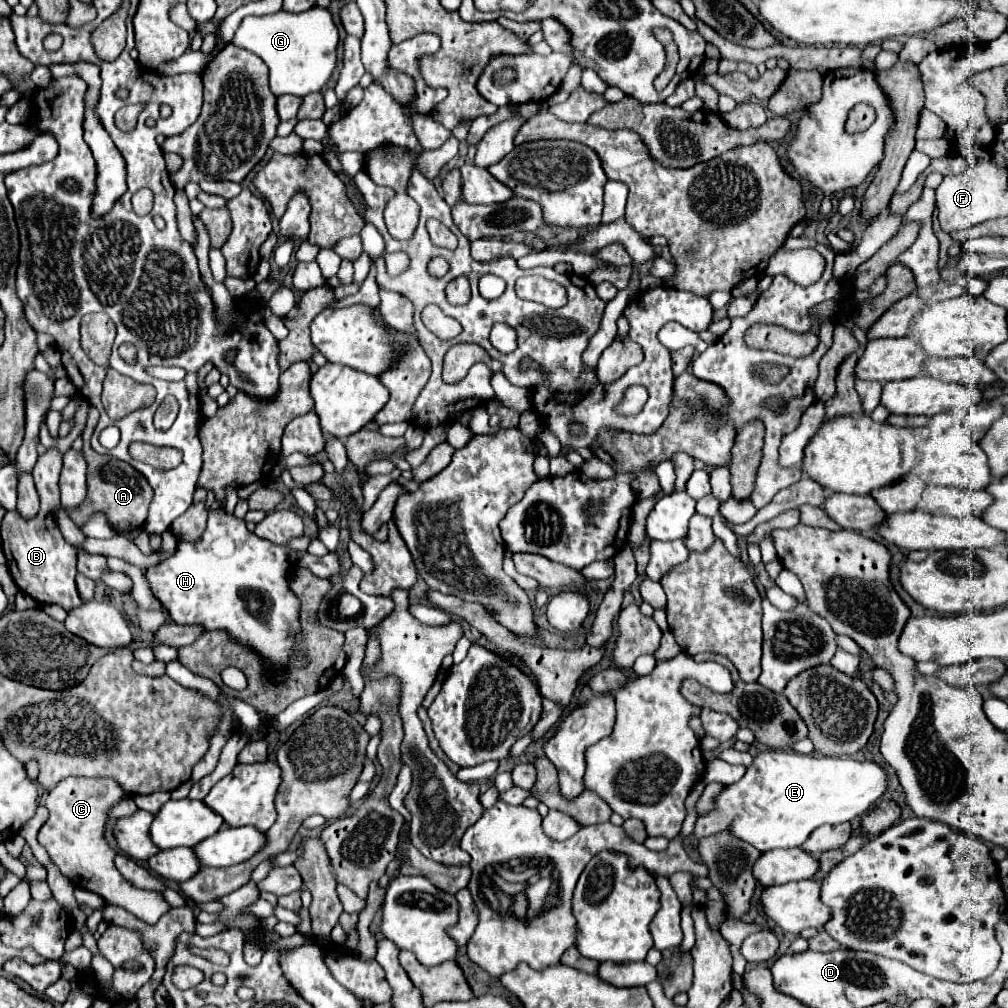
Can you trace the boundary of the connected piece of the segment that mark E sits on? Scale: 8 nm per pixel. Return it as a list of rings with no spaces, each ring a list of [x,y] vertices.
[[[767,750],[767,752],[761,752],[761,754],[757,754],[757,756],[753,758],[753,764],[747,768],[745,776],[743,776],[739,782],[735,782],[733,786],[723,788],[723,792],[717,796],[717,808],[715,808],[713,812],[709,812],[707,816],[701,816],[701,818],[697,820],[693,834],[695,834],[695,838],[699,840],[699,838],[705,838],[705,836],[715,834],[715,832],[719,832],[719,830],[731,830],[731,834],[733,834],[735,838],[741,838],[741,840],[749,842],[749,844],[755,846],[759,852],[769,852],[769,850],[775,850],[775,848],[797,848],[797,846],[801,846],[801,844],[809,838],[809,834],[811,834],[815,828],[819,828],[821,824],[847,822],[847,820],[853,820],[855,816],[867,812],[867,810],[885,794],[885,790],[887,790],[887,774],[885,774],[885,770],[883,770],[879,764],[875,764],[875,762],[869,762],[869,760],[859,762],[859,760],[853,760],[853,758],[827,758],[827,756],[821,756],[821,758],[819,758],[819,756],[811,756],[811,754],[809,754],[809,756],[803,756],[803,754],[787,752],[787,750]]]

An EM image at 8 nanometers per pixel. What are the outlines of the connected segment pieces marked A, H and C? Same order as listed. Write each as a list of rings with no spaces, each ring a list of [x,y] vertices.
[[[89,406],[89,412],[87,412],[87,426],[83,430],[83,447],[82,451],[87,461],[87,475],[88,475],[88,492],[87,502],[85,506],[81,506],[81,510],[71,510],[69,516],[71,520],[83,528],[85,522],[97,514],[97,512],[103,512],[107,522],[111,524],[111,528],[115,532],[127,532],[131,528],[141,528],[147,520],[147,510],[149,510],[149,504],[153,500],[153,488],[149,486],[149,482],[145,480],[145,476],[141,472],[137,472],[133,466],[113,458],[113,456],[107,456],[107,454],[97,454],[89,440],[91,440],[91,434],[95,430],[99,422],[99,412],[95,406]]]
[[[215,500],[209,508],[207,530],[203,532],[201,540],[185,542],[177,546],[173,558],[161,562],[159,566],[147,568],[145,576],[151,584],[153,594],[169,610],[173,622],[185,624],[185,626],[199,624],[205,628],[205,632],[209,630],[235,632],[237,630],[239,644],[251,648],[263,660],[269,672],[267,682],[281,684],[291,670],[299,670],[309,664],[309,658],[305,658],[305,654],[297,650],[297,638],[295,638],[297,634],[301,634],[301,622],[299,622],[301,600],[289,588],[289,572],[293,566],[291,552],[307,550],[309,544],[311,544],[311,538],[303,534],[299,538],[287,540],[281,546],[275,546],[273,542],[249,532],[245,526],[245,520],[239,520],[233,514],[227,514],[225,502]]]
[[[69,776],[61,780],[47,796],[45,806],[49,810],[49,820],[39,830],[39,844],[47,850],[51,862],[67,876],[73,886],[91,890],[105,898],[107,904],[115,904],[137,916],[147,924],[155,924],[171,906],[169,902],[151,890],[135,888],[125,880],[113,864],[113,848],[105,840],[105,826],[109,820],[109,810],[131,794],[125,792],[113,778],[83,778]]]

